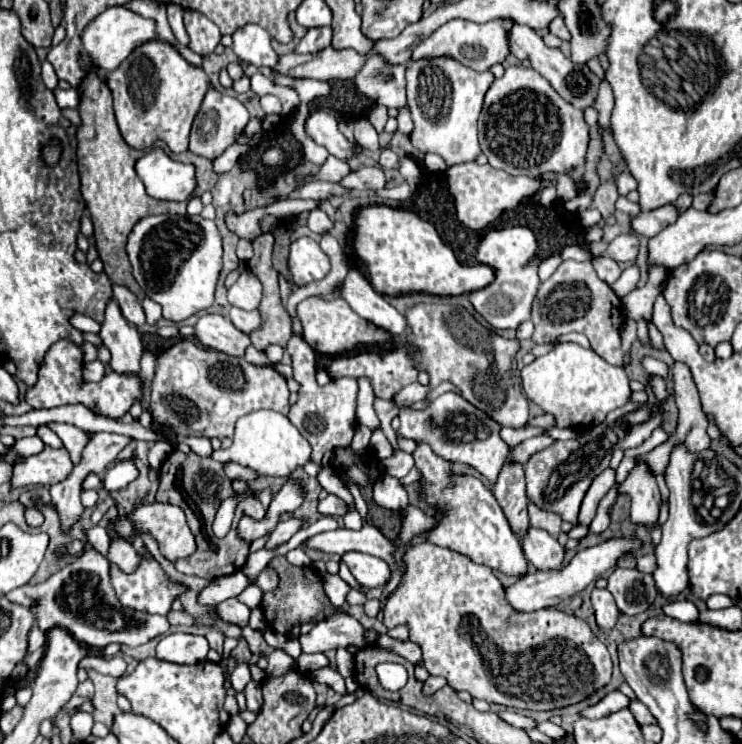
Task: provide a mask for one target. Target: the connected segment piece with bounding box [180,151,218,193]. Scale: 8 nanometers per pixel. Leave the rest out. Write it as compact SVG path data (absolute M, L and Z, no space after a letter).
M186 151L186 153L180 155L180 161L190 161L192 165L196 165L196 175L198 175L196 179L202 181L202 193L208 191L208 189L212 189L216 185L218 175L214 173L210 159L204 159L204 157L198 157L198 155Z

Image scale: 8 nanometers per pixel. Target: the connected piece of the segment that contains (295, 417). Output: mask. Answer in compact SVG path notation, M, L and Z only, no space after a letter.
M292 335L286 347L290 359L292 359L292 375L294 381L300 383L298 389L298 401L290 407L288 419L290 423L310 441L312 445L312 461L320 463L322 455L326 451L332 451L336 447L348 447L354 437L354 425L356 425L356 395L358 395L358 383L352 377L344 379L332 379L328 385L320 387L316 383L316 353L312 347L302 341L298 335Z

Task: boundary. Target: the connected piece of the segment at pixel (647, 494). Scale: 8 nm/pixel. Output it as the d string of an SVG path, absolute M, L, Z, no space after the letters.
M636 463L636 467L628 475L628 479L618 488L618 494L620 493L626 493L632 497L632 523L644 525L646 529L654 531L660 515L660 491L658 491L658 483L656 483L654 475L650 473L650 469L644 463Z

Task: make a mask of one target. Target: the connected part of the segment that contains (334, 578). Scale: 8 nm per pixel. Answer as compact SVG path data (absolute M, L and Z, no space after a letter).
M330 573L324 575L324 591L330 597L330 603L334 607L342 607L344 605L346 595L350 593L350 589L352 587L346 581L342 581L340 575L330 575Z

